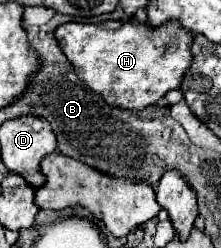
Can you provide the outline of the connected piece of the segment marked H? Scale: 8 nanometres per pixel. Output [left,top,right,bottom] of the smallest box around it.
[56,21,192,109]

